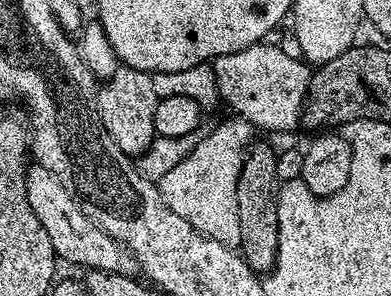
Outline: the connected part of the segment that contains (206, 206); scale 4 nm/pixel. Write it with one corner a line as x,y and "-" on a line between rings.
229,115
212,130
159,182
162,199
175,211
183,215
204,237
215,239
230,247
240,246
239,202
235,200
235,187
239,183
239,171
243,167
245,150
255,137
255,126
242,116

